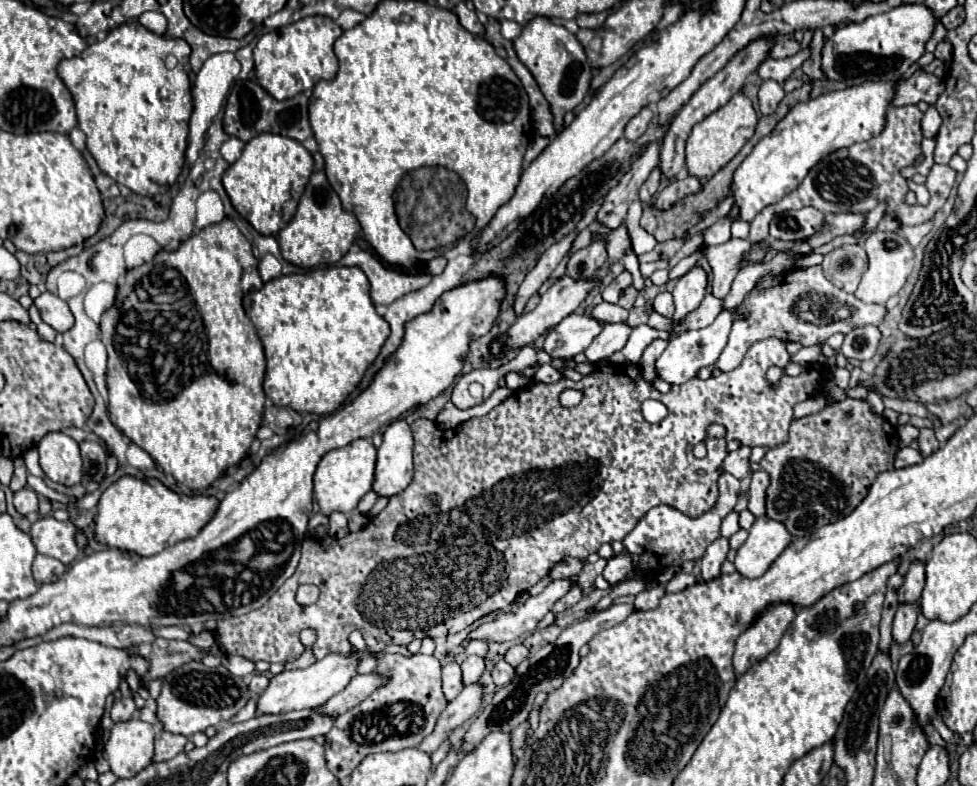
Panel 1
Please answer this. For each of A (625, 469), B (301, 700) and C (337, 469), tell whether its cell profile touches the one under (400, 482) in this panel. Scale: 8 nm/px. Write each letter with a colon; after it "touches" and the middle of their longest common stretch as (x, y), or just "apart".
A: touches (412, 461)
B: apart
C: touches (374, 469)

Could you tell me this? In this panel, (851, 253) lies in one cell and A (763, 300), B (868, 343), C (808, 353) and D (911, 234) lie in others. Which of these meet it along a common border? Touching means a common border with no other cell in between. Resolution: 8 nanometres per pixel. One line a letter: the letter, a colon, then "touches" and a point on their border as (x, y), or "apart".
A: touches (832, 282)
B: apart
C: apart
D: apart

